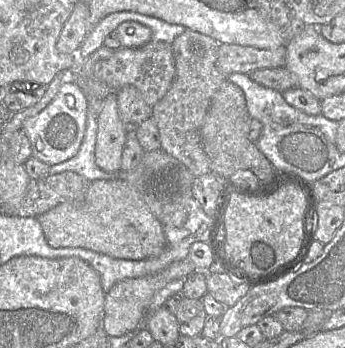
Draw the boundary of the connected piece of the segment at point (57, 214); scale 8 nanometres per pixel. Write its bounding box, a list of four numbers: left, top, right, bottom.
[37,178,166,260]

